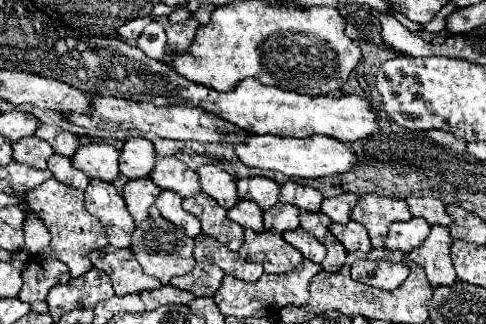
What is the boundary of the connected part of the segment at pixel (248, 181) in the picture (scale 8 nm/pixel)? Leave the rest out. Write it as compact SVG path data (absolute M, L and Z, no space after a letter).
M266 177L238 179L238 197L258 203L266 211L280 201L280 185Z

